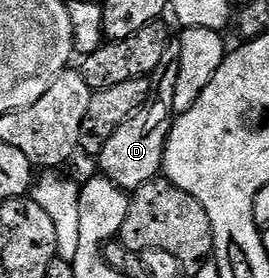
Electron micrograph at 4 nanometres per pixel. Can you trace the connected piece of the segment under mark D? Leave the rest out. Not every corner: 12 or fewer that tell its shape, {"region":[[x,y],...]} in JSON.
{"region":[[172,41],[152,97],[96,156],[127,193],[159,178],[179,74]]}

